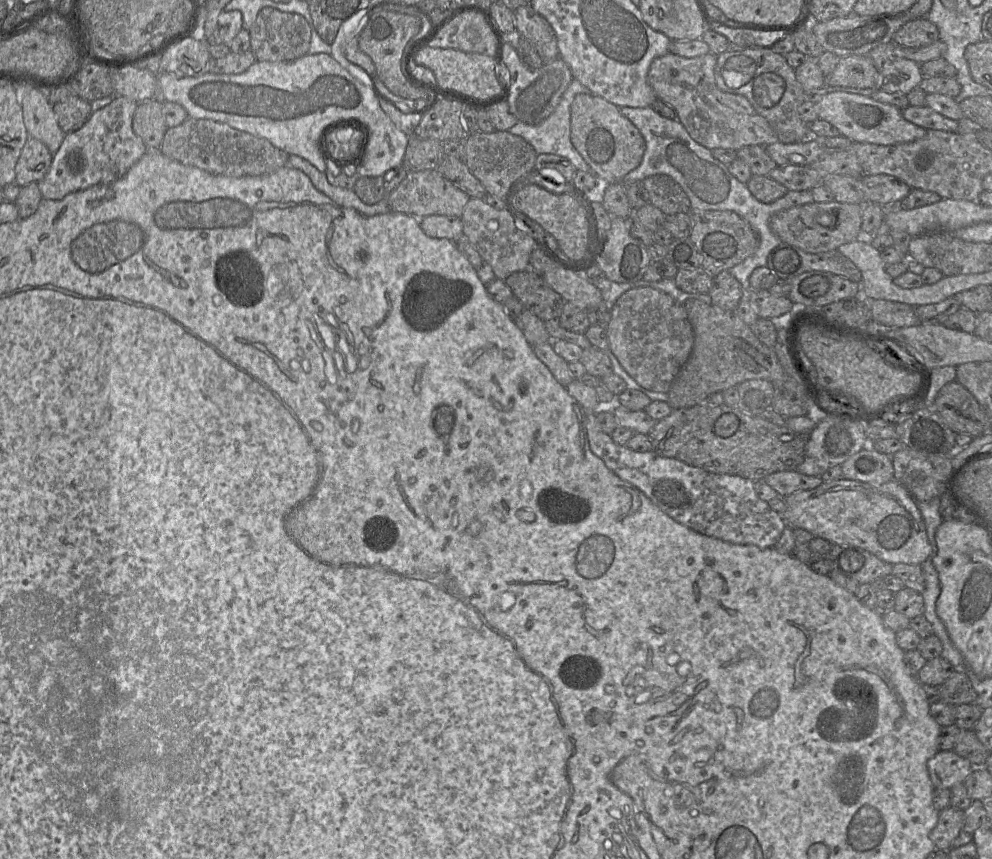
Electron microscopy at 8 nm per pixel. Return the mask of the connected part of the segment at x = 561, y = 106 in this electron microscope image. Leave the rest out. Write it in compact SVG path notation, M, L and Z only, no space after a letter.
M573 82L561 97L555 110L541 123L518 122L508 131L525 139L539 154L556 154L569 160L577 170L591 171L571 142L571 104L575 98Z

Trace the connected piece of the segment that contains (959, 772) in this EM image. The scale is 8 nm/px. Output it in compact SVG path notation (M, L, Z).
M939 750L927 762L928 773L935 788L950 789L957 783L963 783L974 768L954 750Z

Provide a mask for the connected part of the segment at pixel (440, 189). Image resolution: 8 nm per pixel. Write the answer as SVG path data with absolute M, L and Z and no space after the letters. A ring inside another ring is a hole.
M434 169L408 172L398 187L387 196L391 211L405 213L417 218L424 218L429 215L461 217L469 200L470 197L465 192Z

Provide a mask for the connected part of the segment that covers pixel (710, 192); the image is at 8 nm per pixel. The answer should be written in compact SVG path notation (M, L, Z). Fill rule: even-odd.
M620 107L620 112L628 118L644 137L646 149L641 164L619 183L642 182L647 177L662 174L671 177L685 192L690 200L691 212L732 211L750 224L760 237L756 253L742 263L732 267L729 272L740 282L747 293L750 289L749 278L759 267L765 267L769 253L780 243L770 230L769 221L777 213L796 206L813 203L811 191L788 191L773 203L758 201L746 184L737 180L728 167L715 159L711 150L695 142L684 126L678 121L661 116L652 107Z

